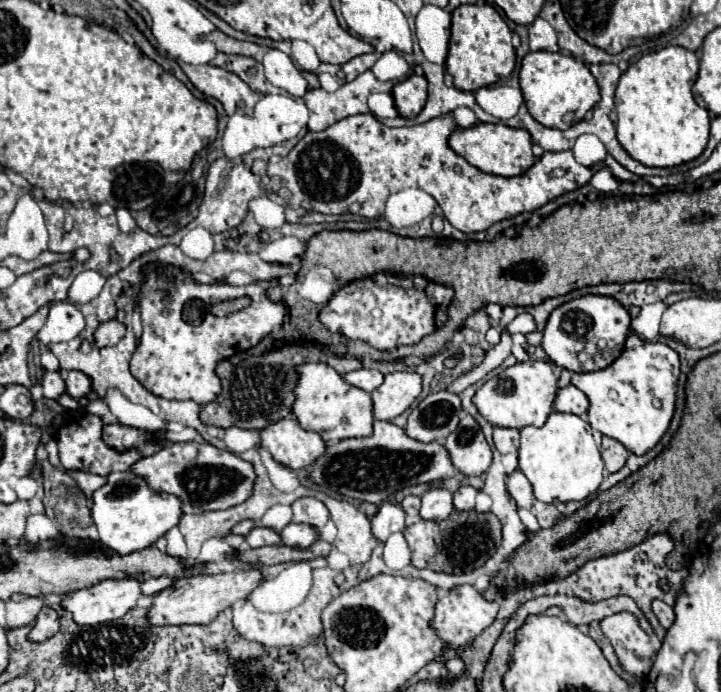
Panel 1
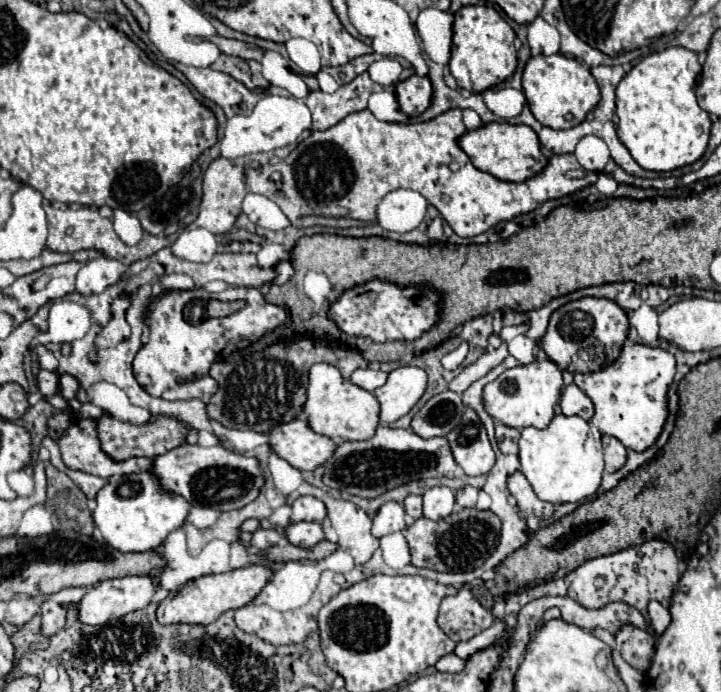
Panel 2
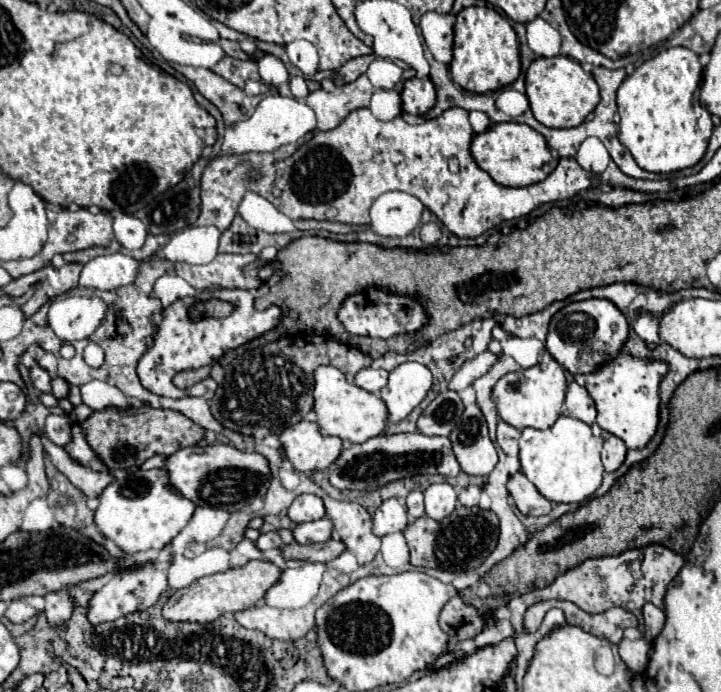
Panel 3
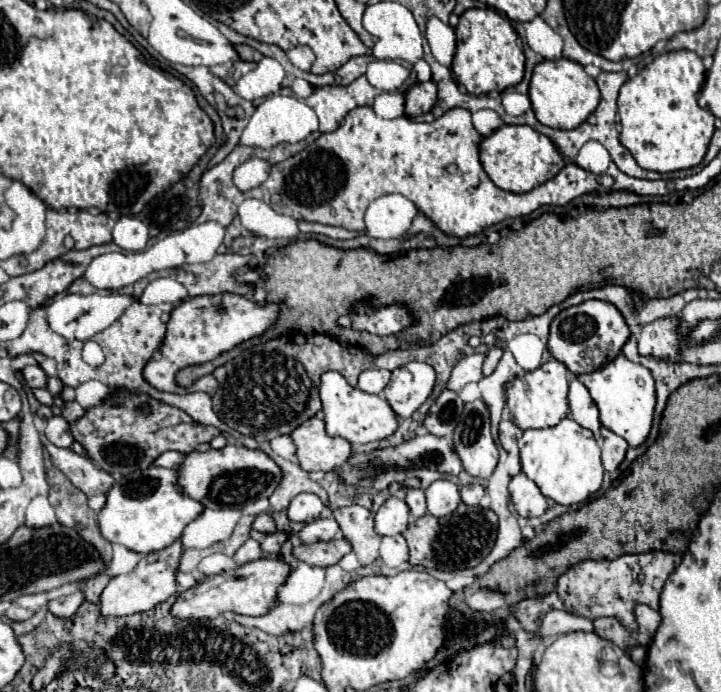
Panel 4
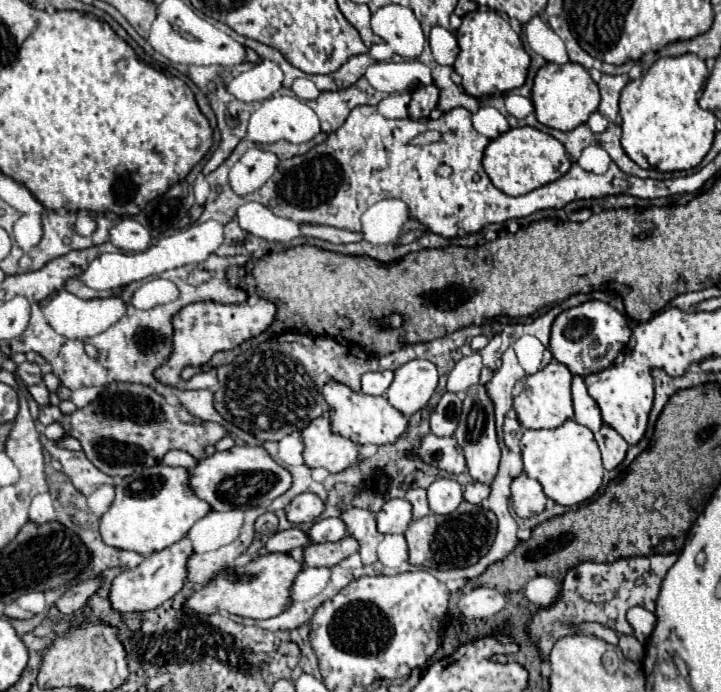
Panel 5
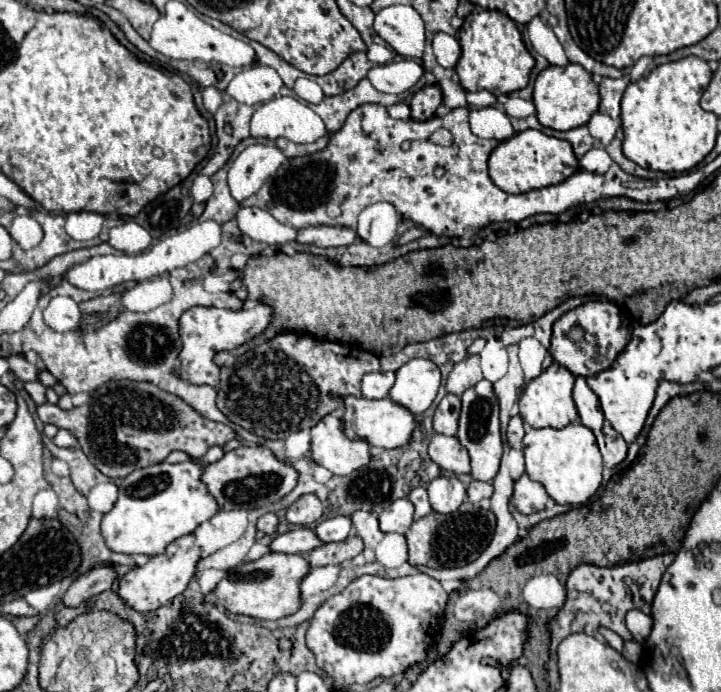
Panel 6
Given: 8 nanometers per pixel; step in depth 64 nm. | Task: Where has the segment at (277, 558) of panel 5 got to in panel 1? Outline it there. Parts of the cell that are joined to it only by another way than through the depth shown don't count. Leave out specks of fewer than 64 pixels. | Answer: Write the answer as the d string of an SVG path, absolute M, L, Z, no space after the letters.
M258 568L250 570L236 570L228 574L214 574L214 576L192 576L180 578L170 588L162 590L148 614L150 624L166 626L166 624L210 624L218 612L230 608L234 602L246 600L248 594L262 582L262 574Z

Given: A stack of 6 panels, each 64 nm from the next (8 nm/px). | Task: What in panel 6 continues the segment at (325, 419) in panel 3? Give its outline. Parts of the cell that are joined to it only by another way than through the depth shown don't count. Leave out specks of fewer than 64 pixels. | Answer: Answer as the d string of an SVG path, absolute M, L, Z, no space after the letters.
M346 396L344 398L346 404L346 414L342 416L344 422L344 432L348 438L360 438L366 440L372 446L380 446L380 448L402 448L406 444L410 444L412 440L412 432L416 430L418 422L416 422L416 414L412 414L408 408L392 402L390 398L382 398L382 400L368 400L368 398L354 398L354 396Z

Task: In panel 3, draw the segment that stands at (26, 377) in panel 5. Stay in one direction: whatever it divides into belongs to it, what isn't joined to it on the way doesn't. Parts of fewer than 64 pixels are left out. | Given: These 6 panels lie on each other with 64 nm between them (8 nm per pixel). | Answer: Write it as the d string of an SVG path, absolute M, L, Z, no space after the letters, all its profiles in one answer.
M40 366L30 368L30 380L32 380L34 388L38 388L40 392L50 392L50 376L44 368L40 368Z

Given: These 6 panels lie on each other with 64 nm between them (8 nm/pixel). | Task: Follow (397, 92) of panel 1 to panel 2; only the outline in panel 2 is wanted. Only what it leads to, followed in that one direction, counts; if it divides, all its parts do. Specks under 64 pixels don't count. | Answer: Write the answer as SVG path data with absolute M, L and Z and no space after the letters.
M414 74L396 84L396 98L402 112L406 112L410 118L418 118L432 104L432 84L428 78Z

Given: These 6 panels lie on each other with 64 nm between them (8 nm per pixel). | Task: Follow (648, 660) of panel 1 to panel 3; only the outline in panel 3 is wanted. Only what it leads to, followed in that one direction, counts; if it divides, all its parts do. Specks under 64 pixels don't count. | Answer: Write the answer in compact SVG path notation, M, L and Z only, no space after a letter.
M644 638L632 642L632 640L622 640L620 642L620 656L622 660L636 672L644 672L648 666L648 654L650 654L650 642L646 642Z

